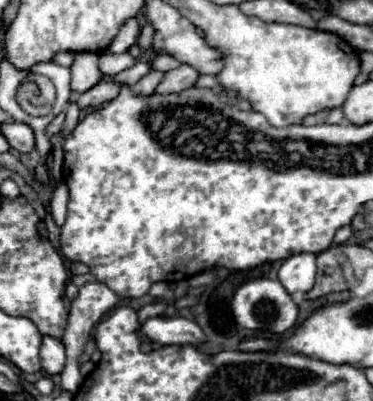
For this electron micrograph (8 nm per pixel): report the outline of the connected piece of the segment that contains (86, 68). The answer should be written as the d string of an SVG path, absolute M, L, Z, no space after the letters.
M92 52L76 54L70 70L72 70L72 92L78 94L94 88L102 76L102 72L98 70L98 54Z

